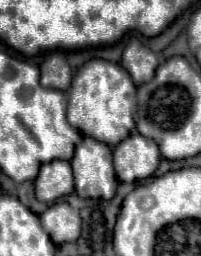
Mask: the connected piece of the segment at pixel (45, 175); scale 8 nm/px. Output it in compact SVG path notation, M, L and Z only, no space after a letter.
M55 159L41 165L41 171L35 179L35 193L39 201L51 203L63 195L73 193L73 189L75 189L75 183L73 183L69 161Z

